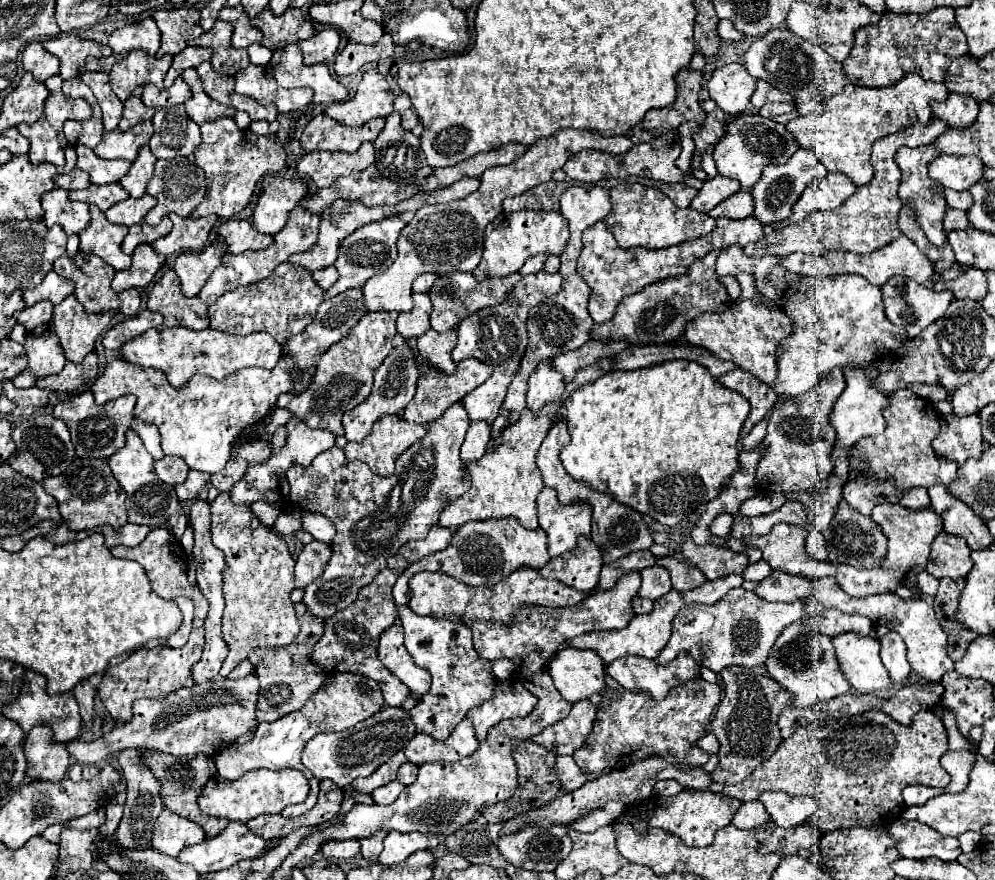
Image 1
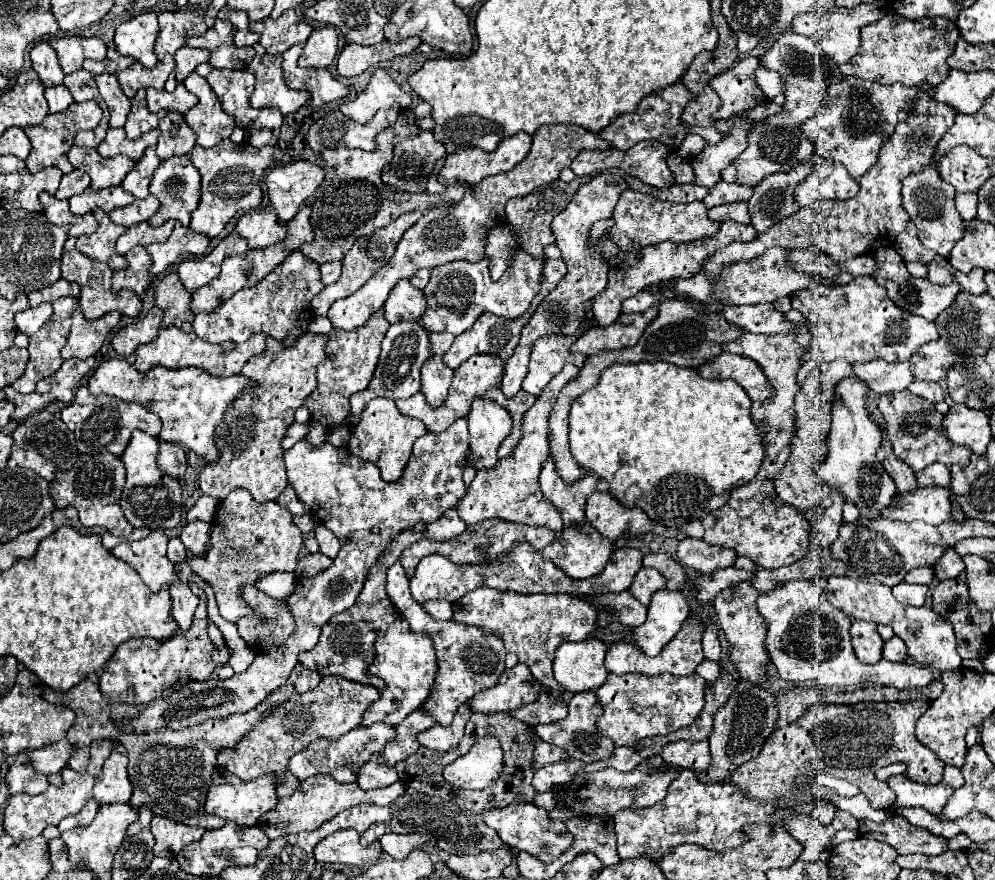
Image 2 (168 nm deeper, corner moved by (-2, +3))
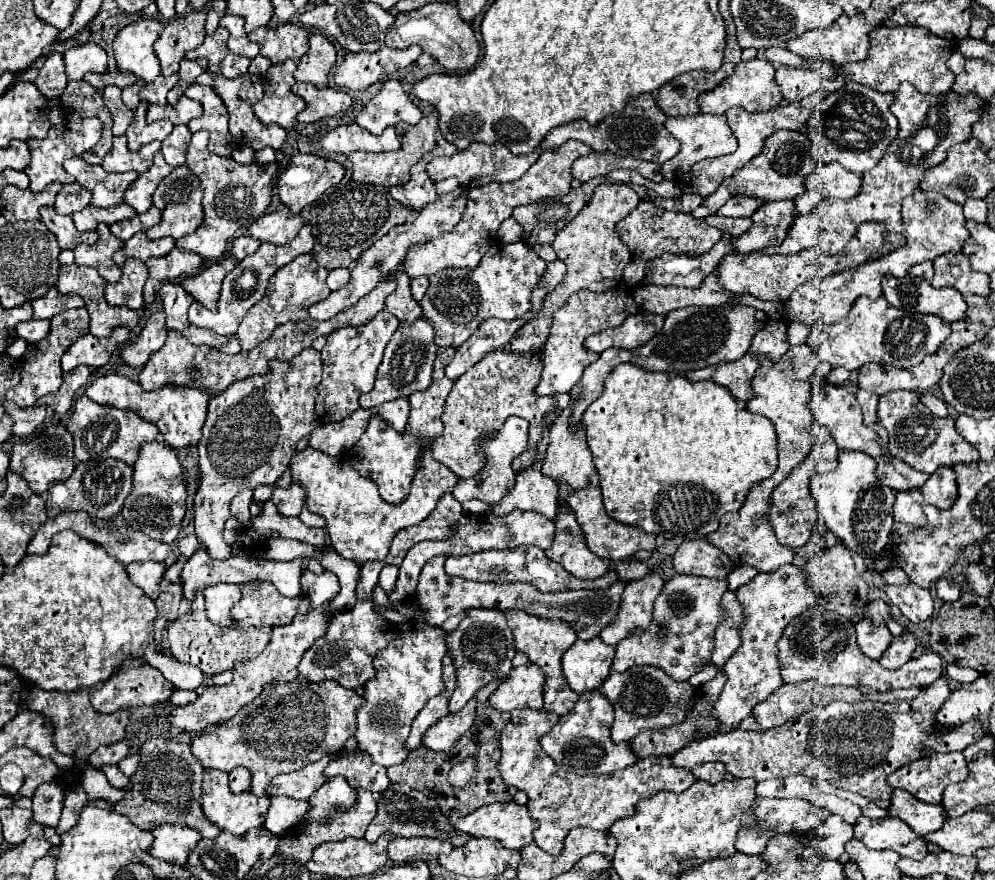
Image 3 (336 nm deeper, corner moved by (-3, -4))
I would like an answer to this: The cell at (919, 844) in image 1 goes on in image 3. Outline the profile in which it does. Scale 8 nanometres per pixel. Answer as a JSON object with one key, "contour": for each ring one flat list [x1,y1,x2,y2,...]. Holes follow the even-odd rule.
{"contour":[[860,817,854,825,854,837,870,849,892,849,900,857,920,859,920,837,902,819]]}

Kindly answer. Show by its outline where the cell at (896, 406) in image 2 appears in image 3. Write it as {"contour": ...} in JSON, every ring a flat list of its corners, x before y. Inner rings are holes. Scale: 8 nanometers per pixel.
{"contour":[[890,391,880,397,878,421,886,427,890,435,890,455,908,463,916,471,934,473,938,467,952,467,954,463,978,461,978,451,966,443,954,429,952,417,936,417,932,411,920,403,914,391]]}

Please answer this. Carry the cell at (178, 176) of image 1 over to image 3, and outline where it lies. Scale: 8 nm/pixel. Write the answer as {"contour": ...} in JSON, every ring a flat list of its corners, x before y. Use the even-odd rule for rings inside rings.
{"contour":[[180,165,180,167,174,167,170,175,166,175,162,179,162,183,156,187,154,191,154,207,158,207,162,211,162,221,148,229,146,235,150,239,162,239,166,235,174,237,174,239,180,239,188,233,192,233,194,229,198,229,198,225,202,223,204,219,204,211,202,211,202,187,200,187,200,181,198,177,186,167,186,165]]}

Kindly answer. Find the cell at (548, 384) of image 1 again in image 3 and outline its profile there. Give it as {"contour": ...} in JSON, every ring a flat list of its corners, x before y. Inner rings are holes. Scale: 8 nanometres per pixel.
{"contour":[[624,285,612,287,604,293,576,291,574,295,570,295,568,303,554,313,552,329,550,329,550,335,542,349,542,365,544,367,542,367,540,383,536,385,534,393,538,397,554,395,554,393,568,393,582,379,584,369,592,361,598,359,598,355,594,355,582,347,584,339,588,335,594,335,594,333,600,333,614,325,620,325,628,315,634,315,634,313,638,313,638,305,634,303,632,291]]}

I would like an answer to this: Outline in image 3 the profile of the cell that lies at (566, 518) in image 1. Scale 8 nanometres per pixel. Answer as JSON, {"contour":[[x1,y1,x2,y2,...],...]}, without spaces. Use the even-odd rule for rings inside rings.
{"contour":[[570,407,562,411,562,417,558,417,558,423,550,427,550,445,546,451,546,457,542,461,542,473,556,481,556,485,570,485,570,495,578,489,586,489,590,485,590,477,596,473,596,467,592,463,592,453,586,445,584,431,578,427,576,431,570,431]]}

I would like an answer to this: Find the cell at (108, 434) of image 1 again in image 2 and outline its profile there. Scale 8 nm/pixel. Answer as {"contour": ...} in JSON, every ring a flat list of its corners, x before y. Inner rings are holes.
{"contour":[[81,386,69,406,61,410,61,420,67,424,67,428,77,438,77,450,81,454,97,454,97,452,111,452,115,456,121,456,123,450,129,444,133,430,143,430,151,436,159,436,161,432,161,420,157,420,157,414,149,412,137,402,123,402,111,396,93,396,85,386]]}

